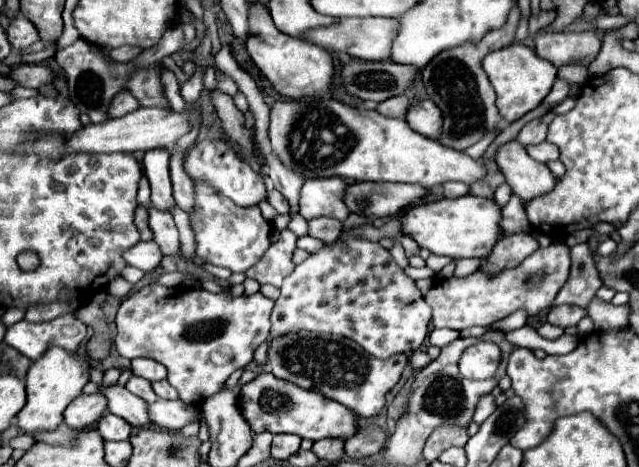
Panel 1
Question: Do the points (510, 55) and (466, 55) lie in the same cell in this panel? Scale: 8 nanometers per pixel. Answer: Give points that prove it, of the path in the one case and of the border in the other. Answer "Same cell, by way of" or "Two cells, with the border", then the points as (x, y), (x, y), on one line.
Two cells, with the border (505, 123), (503, 115), (497, 108), (496, 94), (492, 89), (487, 73), (483, 70), (482, 61), (489, 52), (500, 50), (514, 41)

